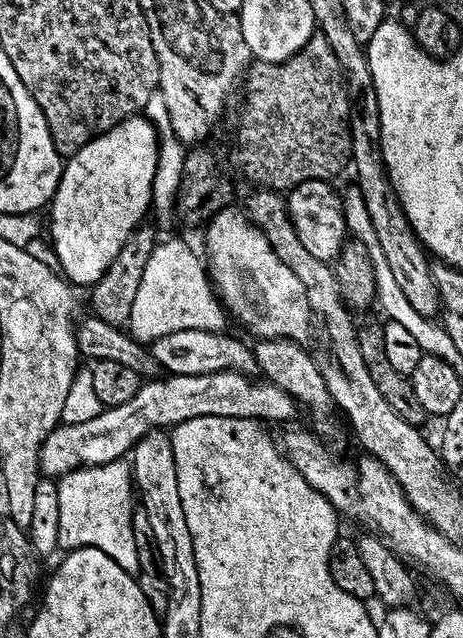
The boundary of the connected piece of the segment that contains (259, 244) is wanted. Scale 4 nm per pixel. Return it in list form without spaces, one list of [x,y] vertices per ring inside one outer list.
[[[222,208],[207,218],[204,249],[208,252],[206,273],[216,284],[215,296],[221,306],[256,339],[283,339],[304,343],[312,329],[314,314],[302,279],[272,249],[271,243],[243,208]]]

